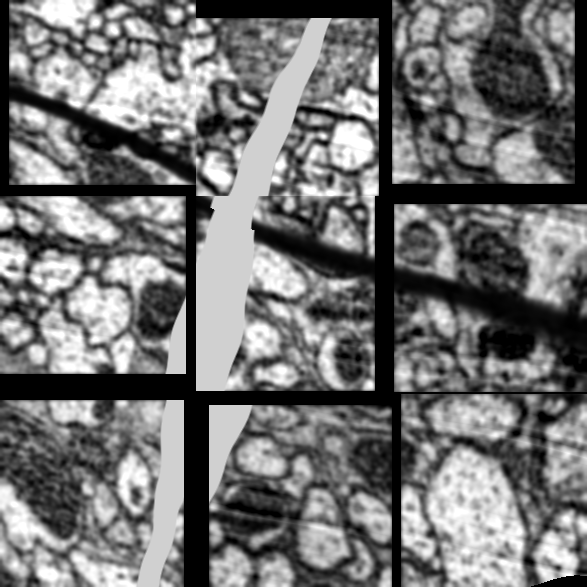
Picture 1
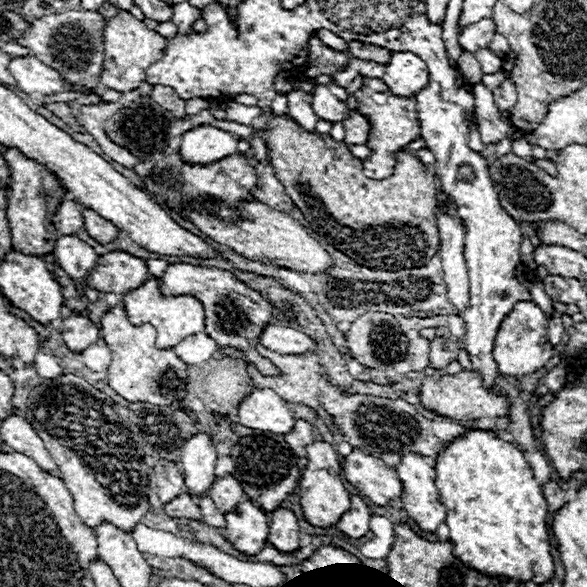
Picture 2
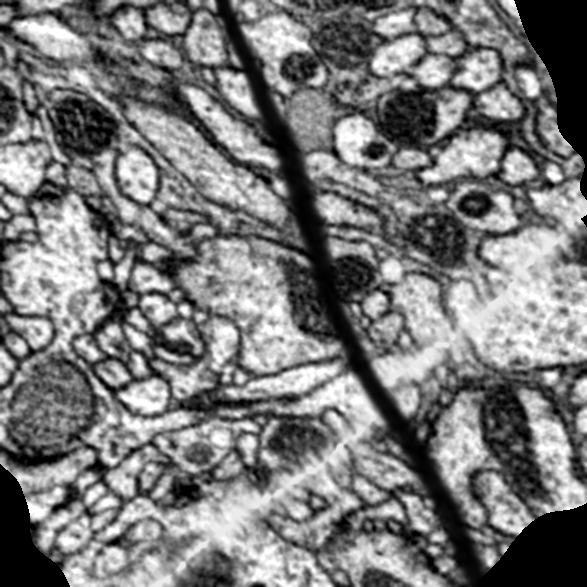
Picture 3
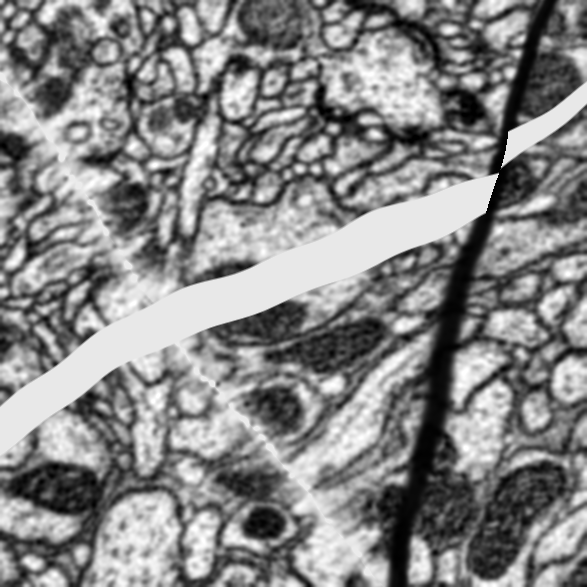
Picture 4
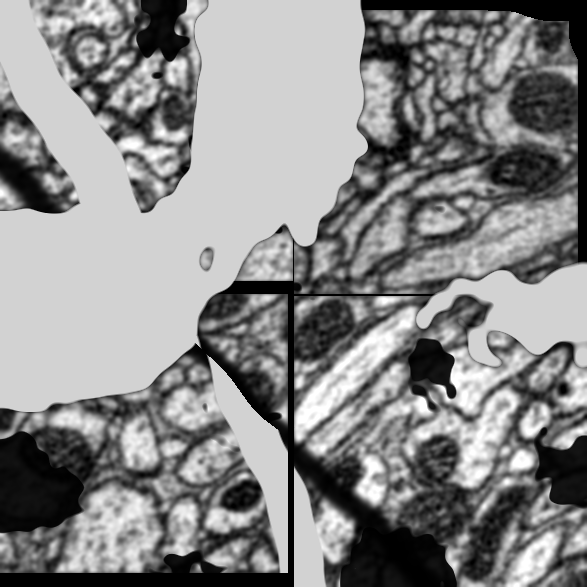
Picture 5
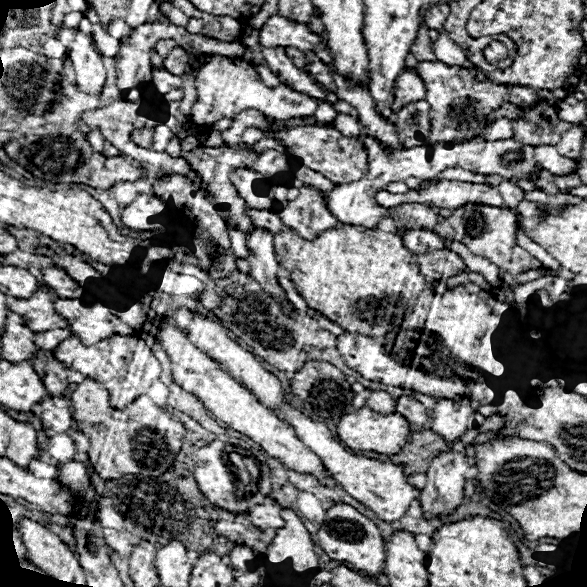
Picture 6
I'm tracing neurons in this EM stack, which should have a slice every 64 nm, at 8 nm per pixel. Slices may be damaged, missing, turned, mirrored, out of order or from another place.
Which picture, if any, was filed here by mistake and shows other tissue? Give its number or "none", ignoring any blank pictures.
none

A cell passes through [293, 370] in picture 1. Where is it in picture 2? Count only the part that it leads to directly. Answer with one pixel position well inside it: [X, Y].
[280, 339]

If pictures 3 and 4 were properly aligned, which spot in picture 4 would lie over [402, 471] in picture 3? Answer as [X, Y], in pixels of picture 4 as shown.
[44, 284]

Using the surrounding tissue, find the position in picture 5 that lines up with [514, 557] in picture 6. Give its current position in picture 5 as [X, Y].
[67, 536]

